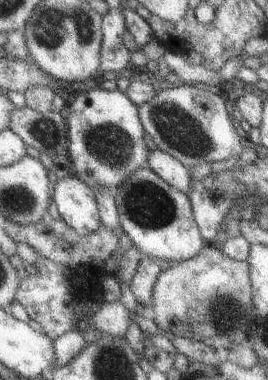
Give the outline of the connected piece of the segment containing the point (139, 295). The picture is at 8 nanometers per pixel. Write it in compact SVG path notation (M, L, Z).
M142 256L130 285L142 311L151 303L151 293L153 293L153 287L155 287L155 281L157 281L159 274L173 264L173 261Z

